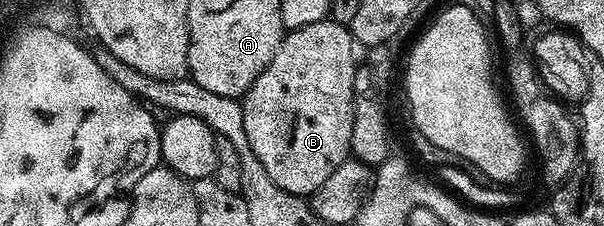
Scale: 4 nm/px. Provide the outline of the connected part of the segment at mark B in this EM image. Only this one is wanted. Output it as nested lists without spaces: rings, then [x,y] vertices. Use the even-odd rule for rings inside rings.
[[[332,19],[288,30],[269,66],[245,92],[241,101],[243,131],[247,131],[251,148],[266,167],[268,175],[285,192],[308,198],[316,189],[323,187],[327,179],[331,179],[335,167],[350,160],[355,112],[353,84],[357,81],[357,61],[353,58],[353,49],[352,32]]]

